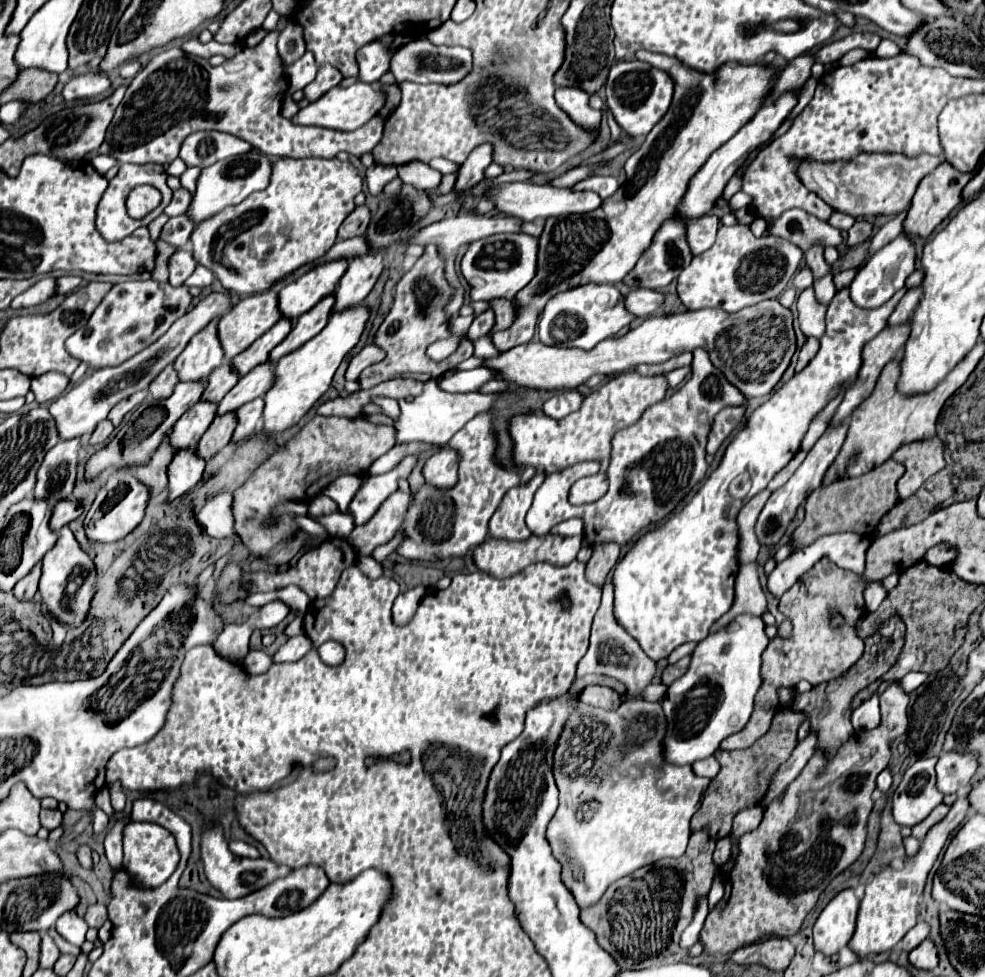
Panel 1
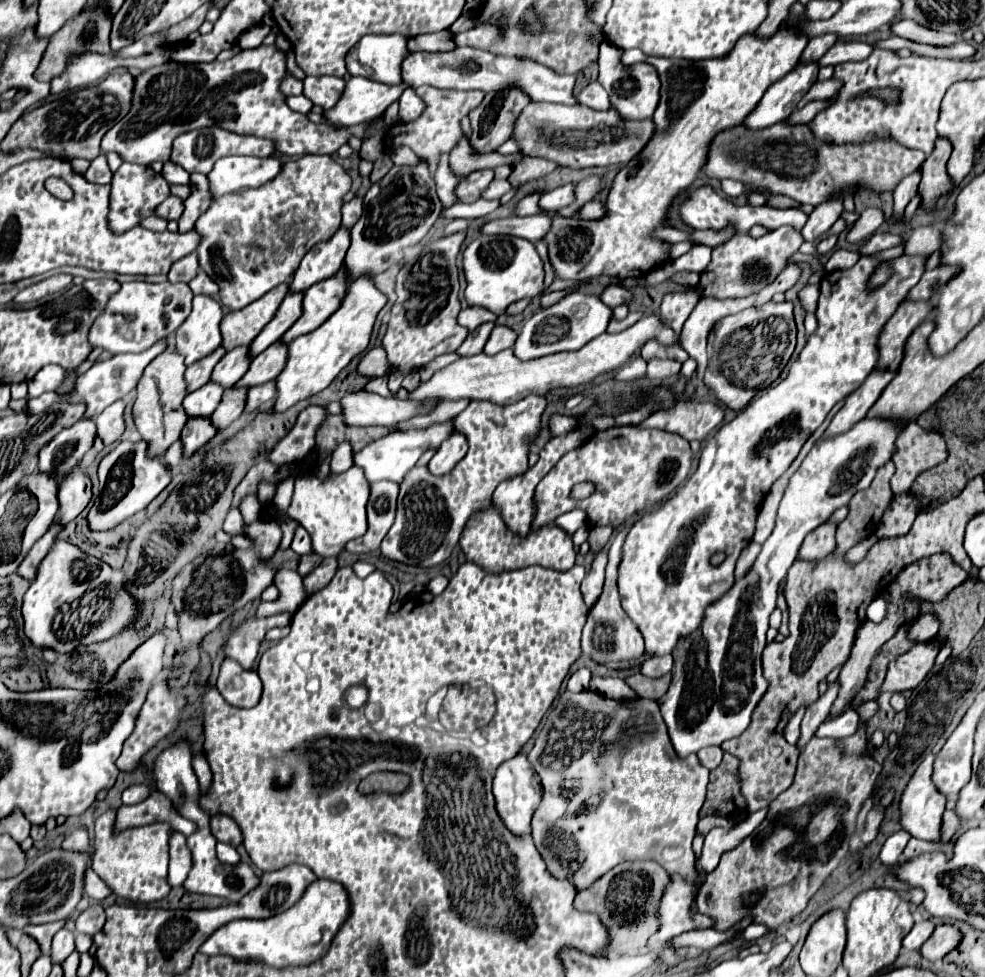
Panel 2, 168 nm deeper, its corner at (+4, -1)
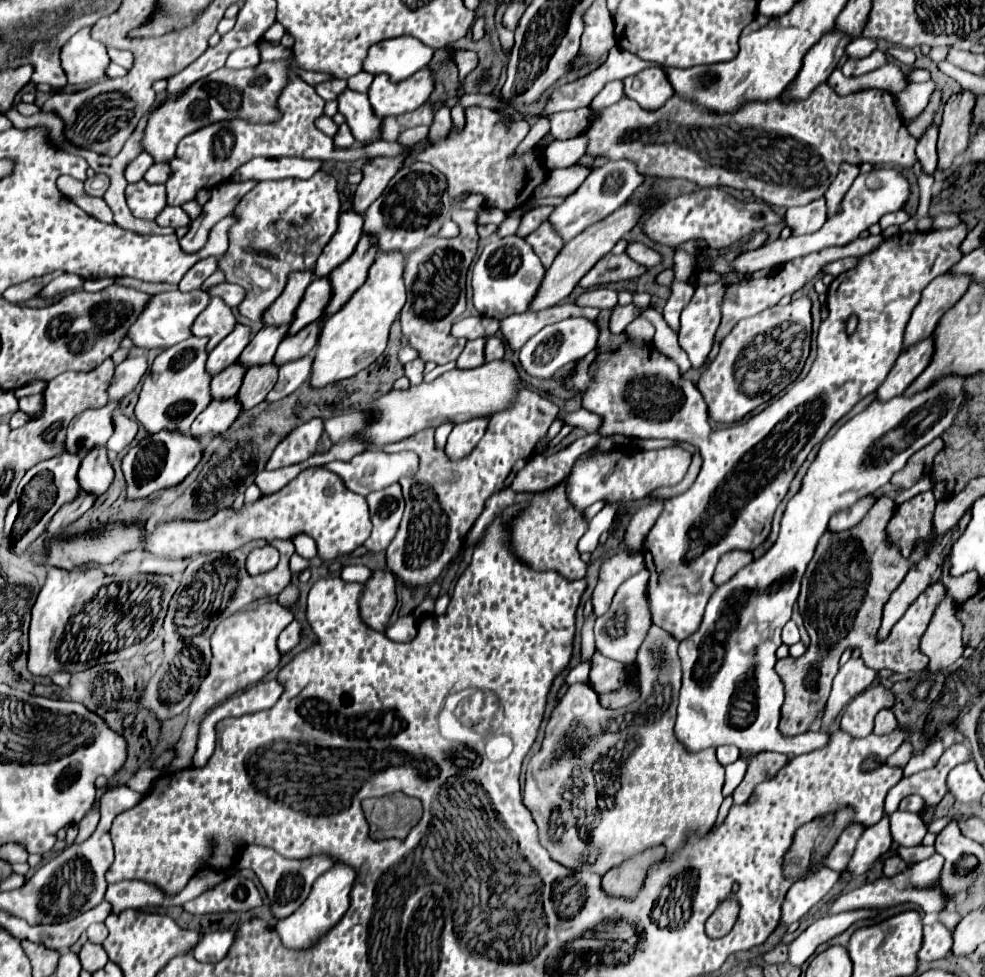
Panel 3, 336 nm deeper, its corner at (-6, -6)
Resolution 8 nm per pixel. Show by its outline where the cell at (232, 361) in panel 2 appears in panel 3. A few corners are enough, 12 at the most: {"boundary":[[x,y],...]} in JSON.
{"boundary":[[263,327],[241,353],[251,369],[271,363],[287,327]]}

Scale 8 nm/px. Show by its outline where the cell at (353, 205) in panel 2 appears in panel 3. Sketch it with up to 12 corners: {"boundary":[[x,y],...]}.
{"boundary":[[377,157],[363,165],[353,211],[365,215],[405,157]]}

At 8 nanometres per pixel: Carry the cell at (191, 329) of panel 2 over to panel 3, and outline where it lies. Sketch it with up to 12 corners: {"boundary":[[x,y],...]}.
{"boundary":[[211,297],[191,333],[211,353],[235,327],[231,307]]}

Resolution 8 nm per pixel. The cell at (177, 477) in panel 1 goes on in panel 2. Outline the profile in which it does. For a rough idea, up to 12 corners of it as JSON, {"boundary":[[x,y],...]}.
{"boundary":[[191,416],[181,432],[183,456],[215,436],[209,416]]}

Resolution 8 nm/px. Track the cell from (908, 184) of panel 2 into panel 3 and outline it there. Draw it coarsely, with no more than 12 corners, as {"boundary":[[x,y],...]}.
{"boundary":[[937,127],[927,129],[917,145],[923,173],[937,169]]}

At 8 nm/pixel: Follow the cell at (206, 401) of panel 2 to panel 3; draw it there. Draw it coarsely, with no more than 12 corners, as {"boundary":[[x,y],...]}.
{"boundary":[[237,363],[211,379],[215,401],[235,397],[245,367]]}

